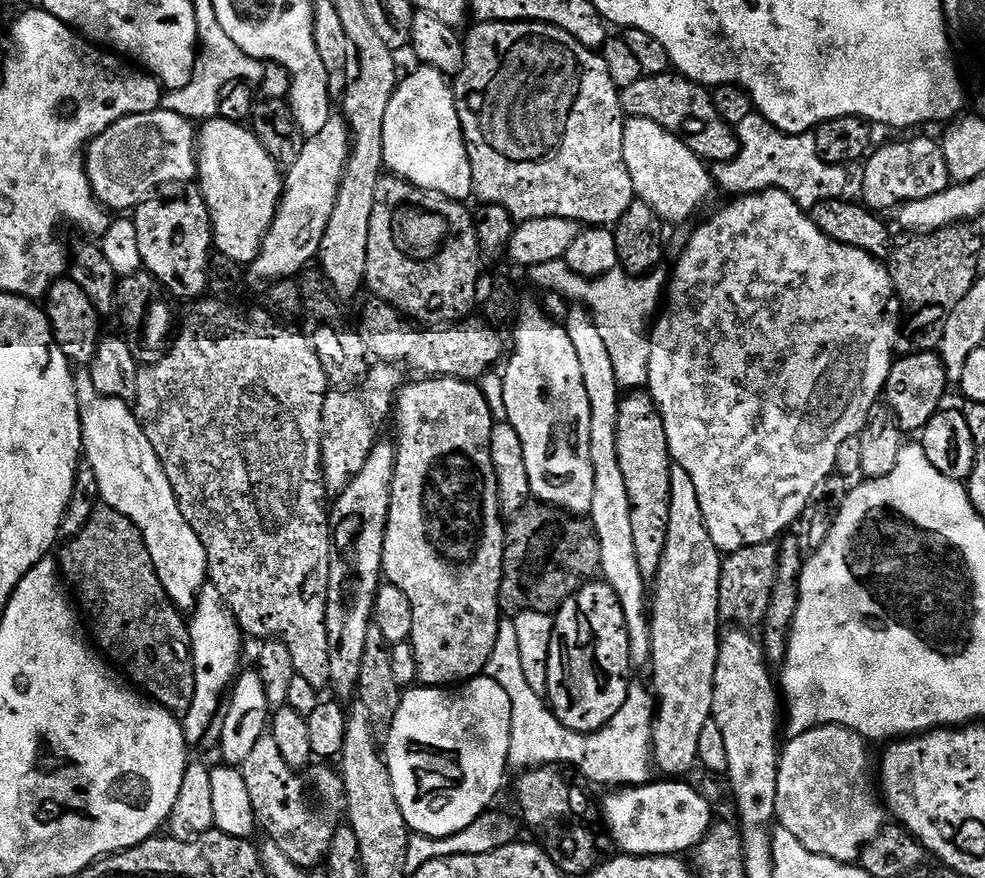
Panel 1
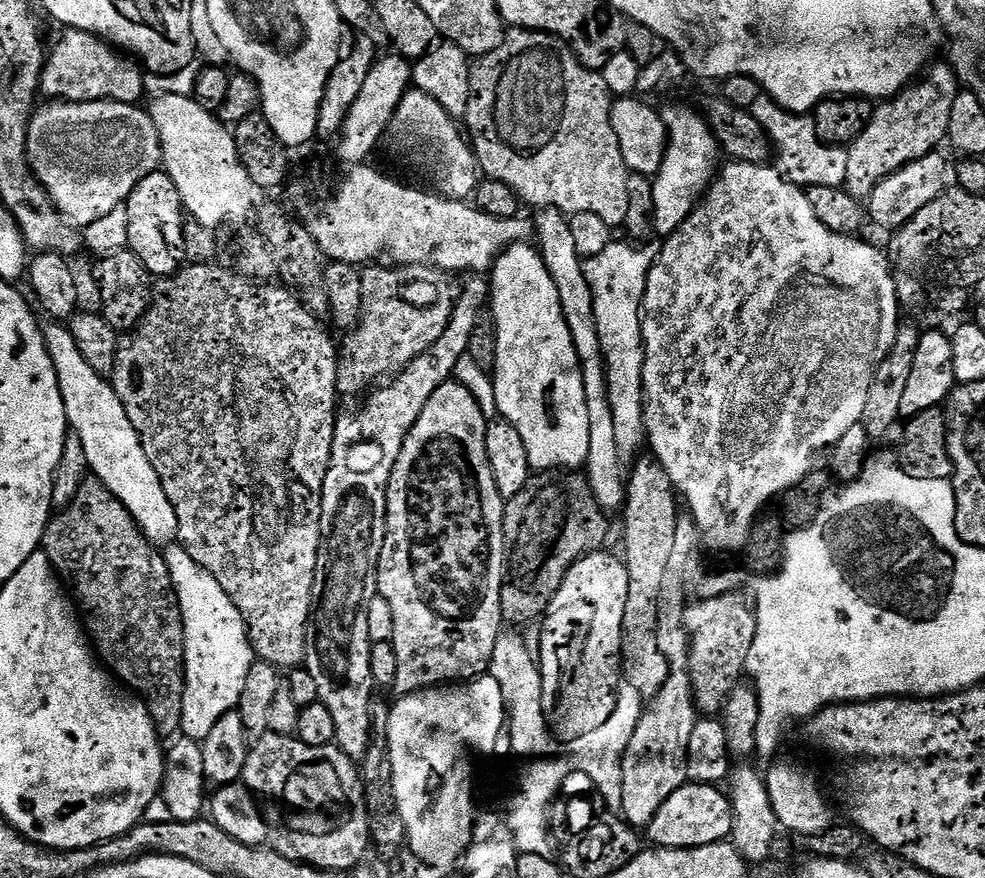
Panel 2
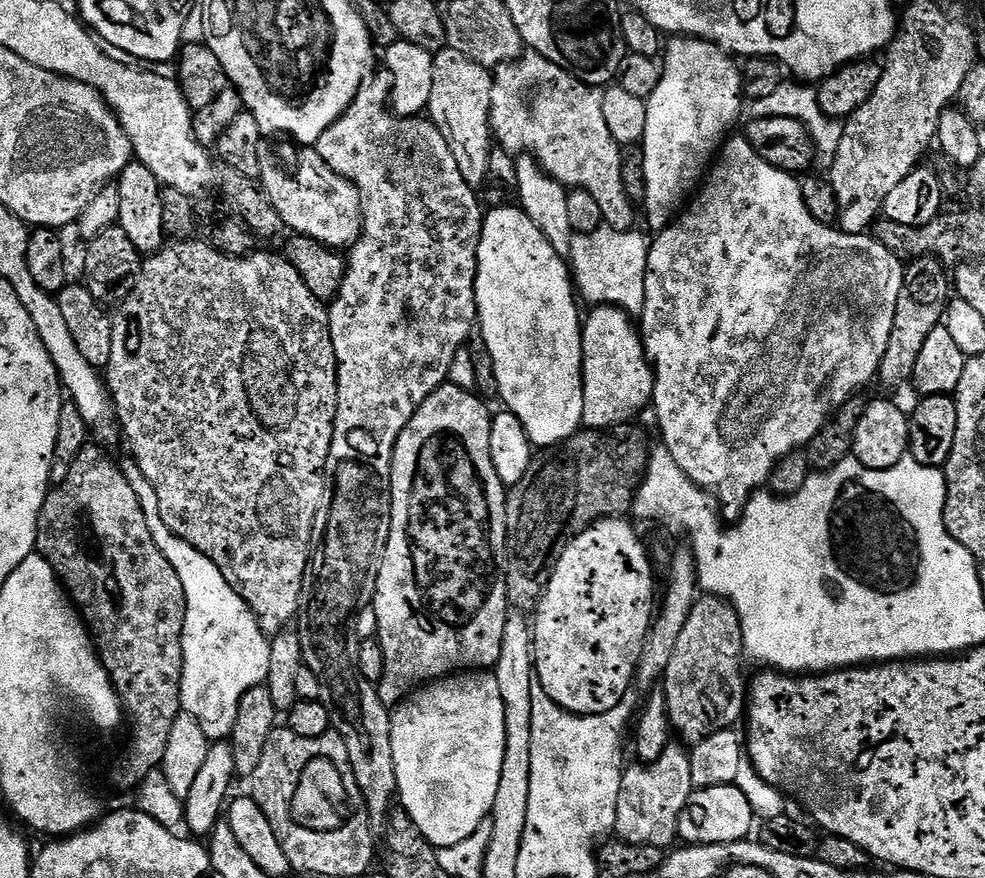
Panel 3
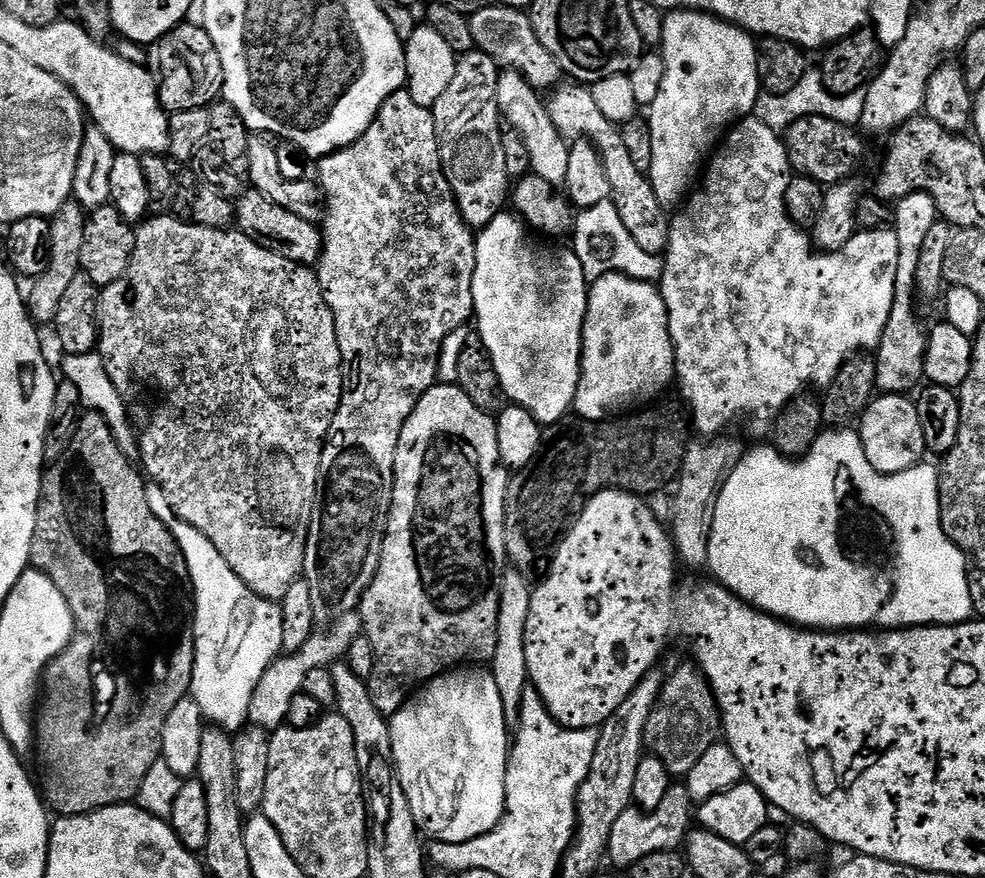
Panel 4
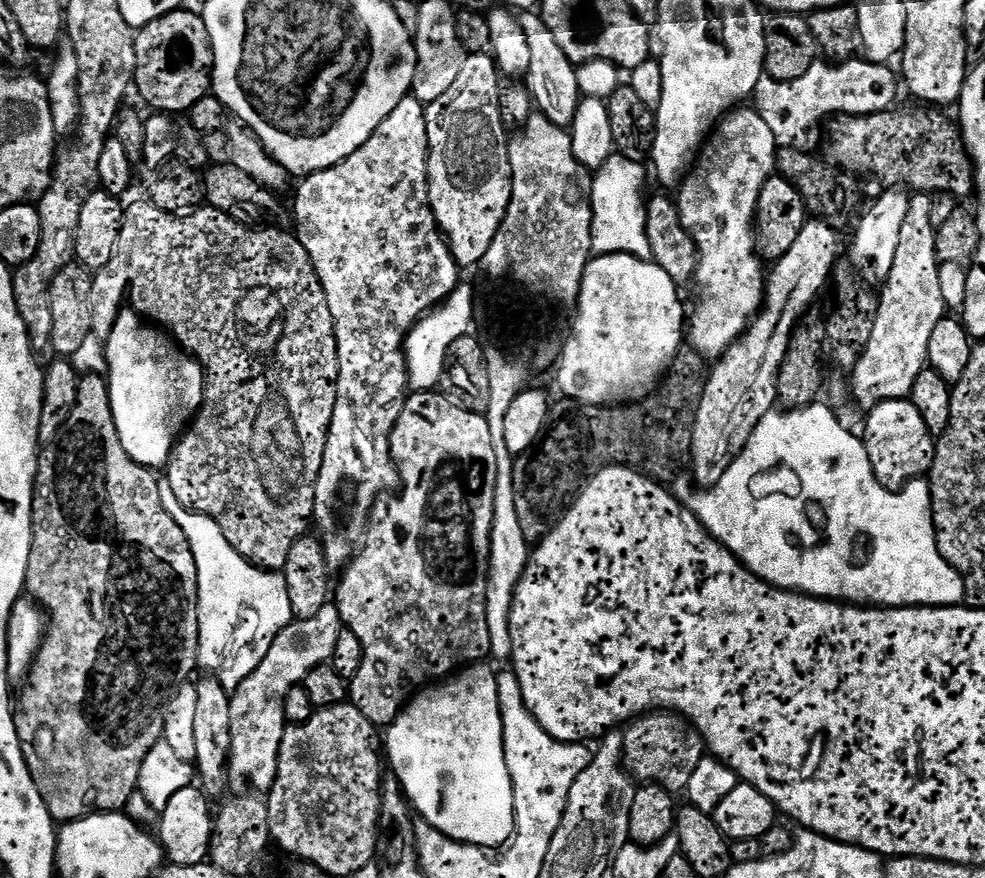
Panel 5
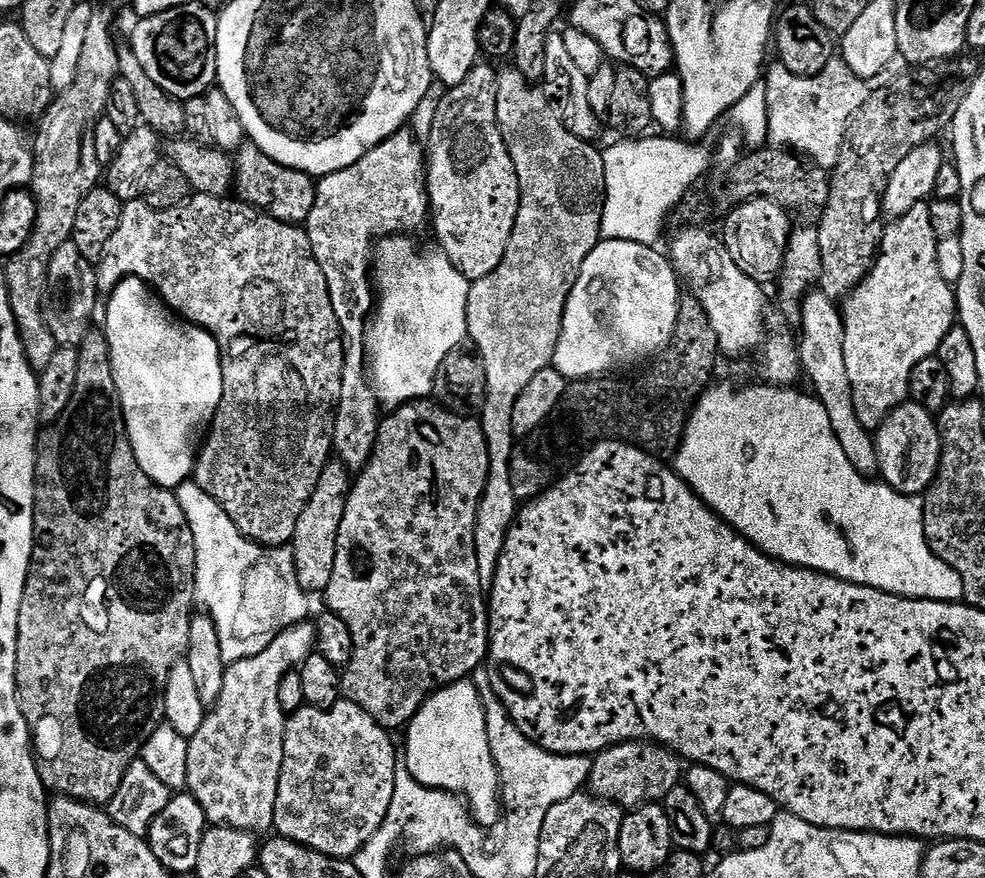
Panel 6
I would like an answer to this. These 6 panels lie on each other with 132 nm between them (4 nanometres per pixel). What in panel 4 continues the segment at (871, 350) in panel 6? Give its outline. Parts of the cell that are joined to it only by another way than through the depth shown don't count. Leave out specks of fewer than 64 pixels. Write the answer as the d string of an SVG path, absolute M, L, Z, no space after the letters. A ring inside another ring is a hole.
M915 192L895 201L894 231L898 238L898 278L894 290L894 306L890 310L886 330L880 339L880 347L874 352L876 387L884 394L911 393L911 388L915 389L921 383L924 375L924 351L928 345L928 332L926 324L924 328L919 314L916 313L916 304L918 305L916 275L918 274L918 254L922 250L922 241L926 239L926 230L934 226L936 219L938 219L936 203L934 198L930 198L930 194Z

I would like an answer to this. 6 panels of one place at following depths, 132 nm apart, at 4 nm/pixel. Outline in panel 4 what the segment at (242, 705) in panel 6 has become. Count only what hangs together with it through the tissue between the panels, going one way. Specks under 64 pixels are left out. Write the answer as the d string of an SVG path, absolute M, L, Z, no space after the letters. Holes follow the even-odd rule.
M359 611L342 614L342 618L333 620L331 624L327 625L326 630L313 632L312 637L306 642L306 646L302 646L302 650L277 656L274 663L266 670L266 674L262 674L262 682L258 682L258 686L254 690L254 698L250 698L249 721L255 727L265 730L275 730L281 727L290 714L290 702L293 700L294 694L298 694L303 689L306 674L310 674L310 670L315 668L329 667L347 657L350 642L354 642L354 638L362 635L363 630L364 623Z

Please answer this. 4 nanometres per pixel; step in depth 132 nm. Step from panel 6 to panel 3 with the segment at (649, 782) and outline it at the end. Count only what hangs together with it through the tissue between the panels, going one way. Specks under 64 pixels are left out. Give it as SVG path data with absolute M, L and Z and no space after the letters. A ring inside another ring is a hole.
M701 595L694 610L690 610L690 618L686 618L686 626L682 626L678 646L674 646L674 655L670 658L670 666L666 666L662 681L668 721L672 724L673 733L681 736L679 739L685 745L701 744L712 734L736 728L739 720L741 723L746 712L746 676L745 680L743 676L745 656L744 631L734 606L720 596Z

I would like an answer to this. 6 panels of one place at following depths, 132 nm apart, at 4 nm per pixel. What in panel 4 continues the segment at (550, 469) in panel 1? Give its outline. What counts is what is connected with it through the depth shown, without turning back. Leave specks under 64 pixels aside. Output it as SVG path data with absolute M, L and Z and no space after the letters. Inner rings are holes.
M505 210L494 218L485 228L479 229L476 236L476 265L474 266L474 328L480 333L482 342L494 362L494 370L500 379L500 389L515 407L524 408L542 426L556 424L565 419L573 411L580 377L580 355L584 349L584 319L588 313L588 290L590 281L582 270L582 262L578 262L575 251L568 248L543 248L536 240L527 224L519 216Z

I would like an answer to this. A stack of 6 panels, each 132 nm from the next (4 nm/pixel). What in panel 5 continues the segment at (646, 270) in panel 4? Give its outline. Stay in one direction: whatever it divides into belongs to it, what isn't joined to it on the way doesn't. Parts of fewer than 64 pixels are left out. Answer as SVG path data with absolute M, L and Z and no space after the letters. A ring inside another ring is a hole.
M613 154L595 173L592 182L592 251L596 256L626 254L639 260L651 257L646 238L648 210L644 196L644 164Z

